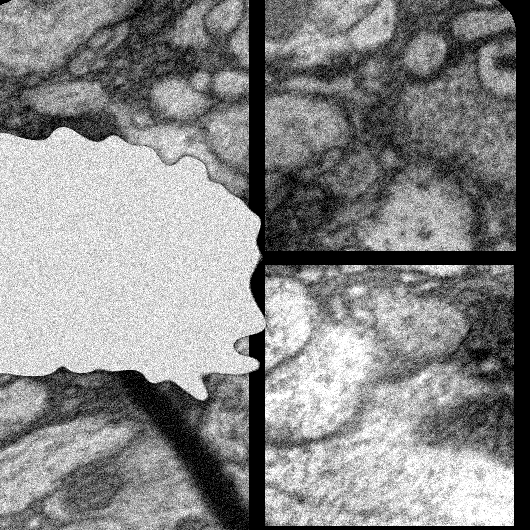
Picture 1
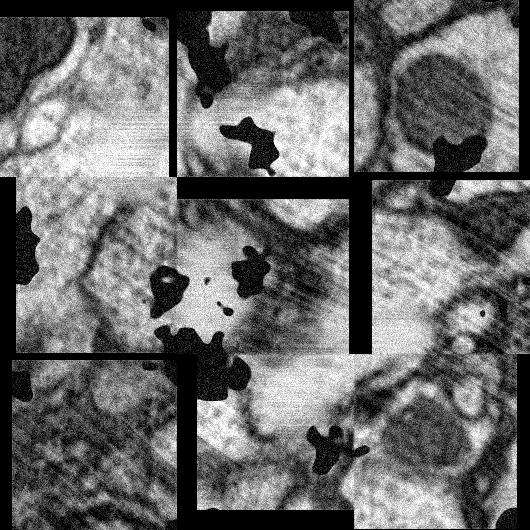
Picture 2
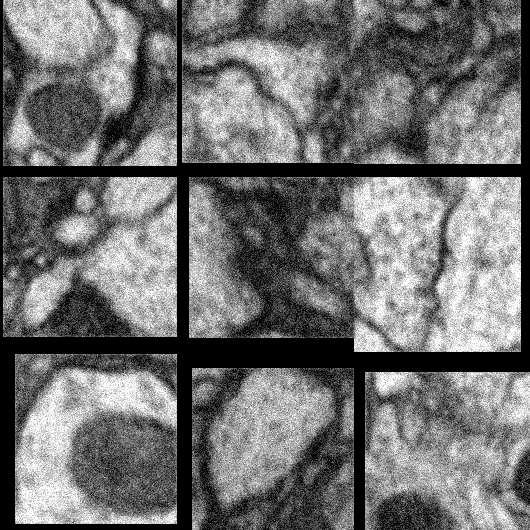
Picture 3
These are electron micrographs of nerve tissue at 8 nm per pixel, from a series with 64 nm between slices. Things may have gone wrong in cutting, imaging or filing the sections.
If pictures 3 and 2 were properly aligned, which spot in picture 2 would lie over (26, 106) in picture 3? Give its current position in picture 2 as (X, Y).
(470, 455)

